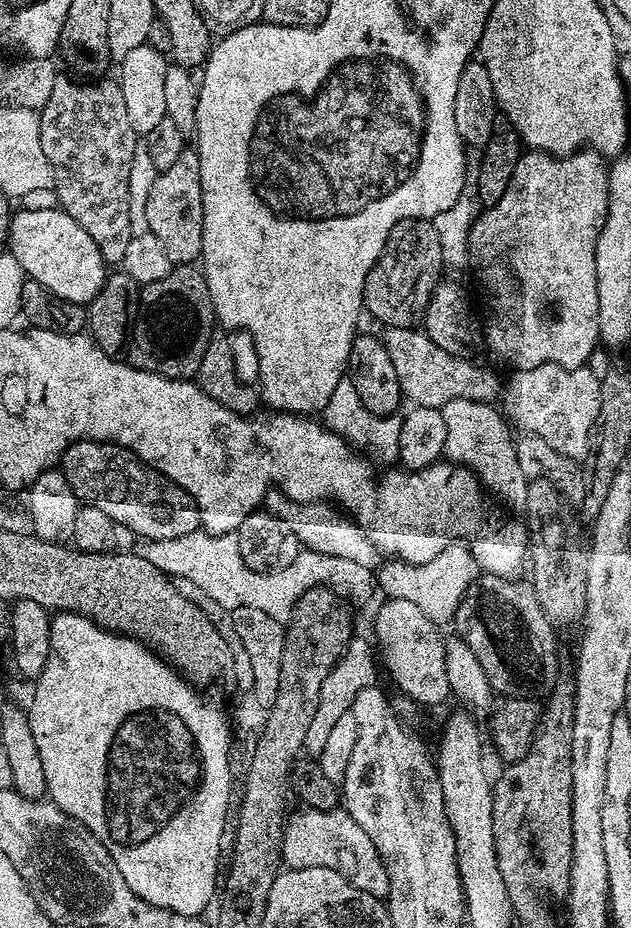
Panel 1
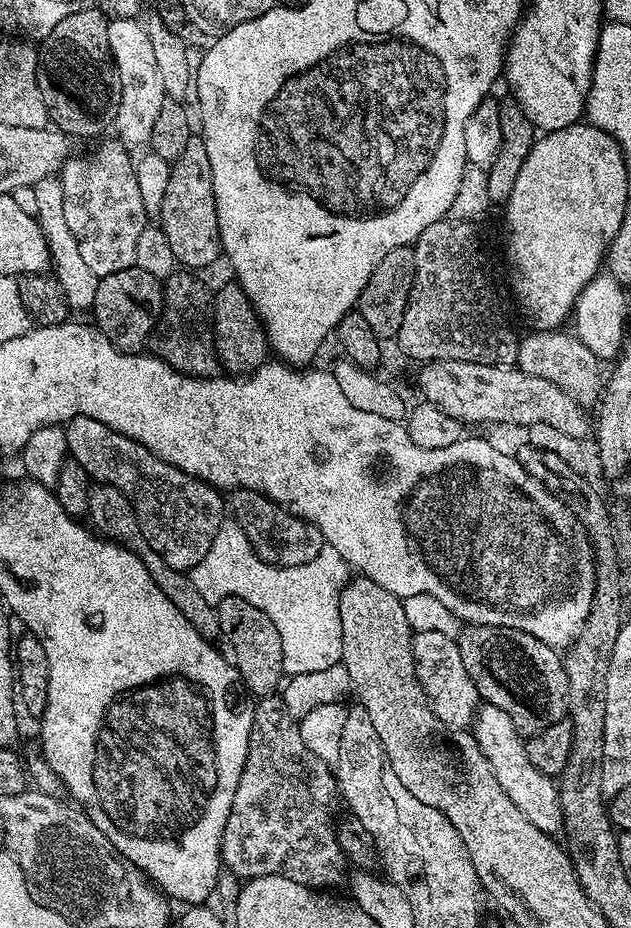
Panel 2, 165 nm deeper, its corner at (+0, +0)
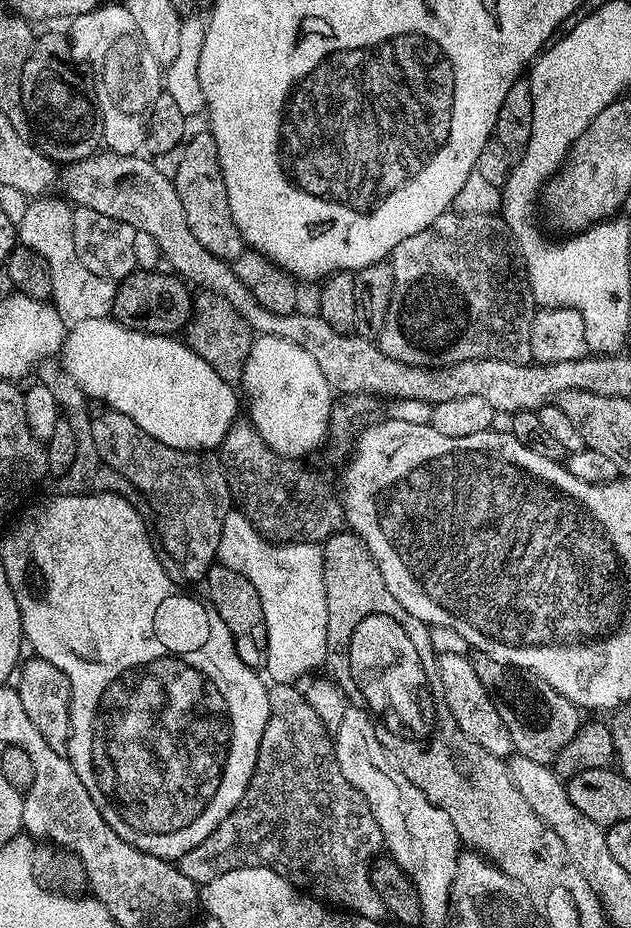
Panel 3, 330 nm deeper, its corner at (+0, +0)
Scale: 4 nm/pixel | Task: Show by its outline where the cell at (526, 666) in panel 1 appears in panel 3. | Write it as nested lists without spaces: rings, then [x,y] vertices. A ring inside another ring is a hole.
[[[483,654],[473,655],[471,661],[482,686],[490,694],[490,702],[494,702],[494,710],[498,710],[510,730],[513,749],[530,758],[530,762],[551,765],[580,729],[581,709],[531,670],[513,670]]]

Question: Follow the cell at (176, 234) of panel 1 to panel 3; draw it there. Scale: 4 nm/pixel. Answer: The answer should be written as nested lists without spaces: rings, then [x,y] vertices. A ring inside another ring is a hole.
[[[204,130],[197,136],[189,135],[183,145],[182,163],[178,166],[178,174],[174,177],[178,198],[182,198],[182,210],[186,210],[186,222],[194,238],[198,238],[201,246],[206,246],[210,254],[226,261],[237,260],[246,250],[246,245],[238,226],[234,222],[234,214],[230,214],[230,202],[226,198],[226,182],[222,178],[222,166],[218,162],[218,146],[214,142],[211,131]]]

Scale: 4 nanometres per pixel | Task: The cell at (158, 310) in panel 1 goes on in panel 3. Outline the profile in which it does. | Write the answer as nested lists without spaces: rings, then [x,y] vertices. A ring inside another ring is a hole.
[[[203,290],[197,291],[192,302],[192,318],[186,325],[187,332],[188,347],[216,371],[222,382],[236,386],[243,381],[246,358],[250,354],[254,333],[242,318],[242,314],[238,314],[238,310],[230,306],[225,296]]]

